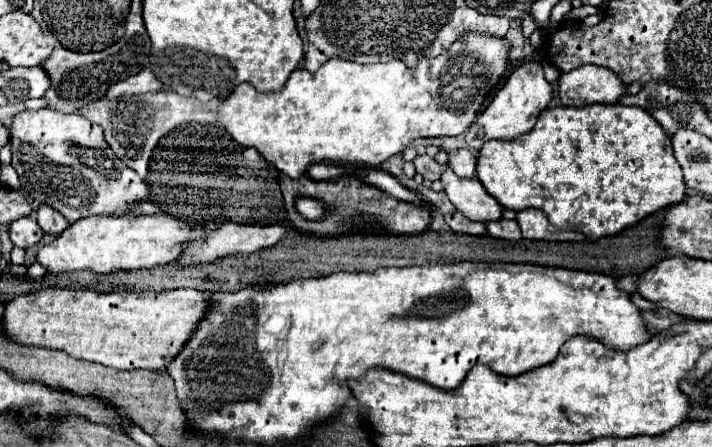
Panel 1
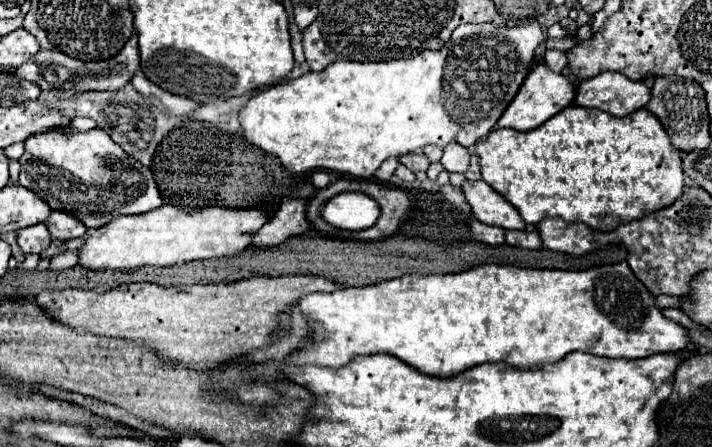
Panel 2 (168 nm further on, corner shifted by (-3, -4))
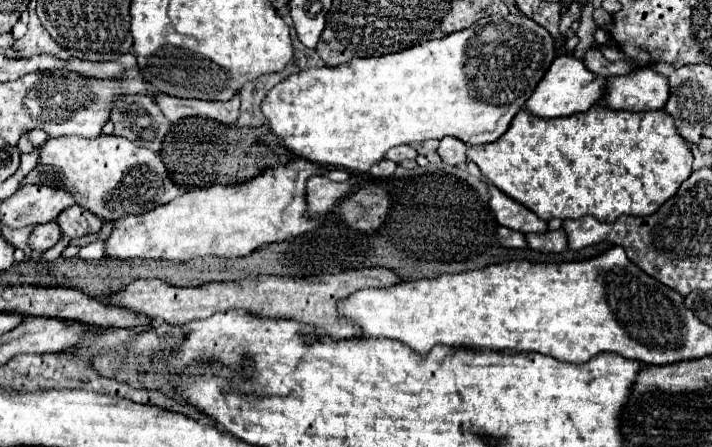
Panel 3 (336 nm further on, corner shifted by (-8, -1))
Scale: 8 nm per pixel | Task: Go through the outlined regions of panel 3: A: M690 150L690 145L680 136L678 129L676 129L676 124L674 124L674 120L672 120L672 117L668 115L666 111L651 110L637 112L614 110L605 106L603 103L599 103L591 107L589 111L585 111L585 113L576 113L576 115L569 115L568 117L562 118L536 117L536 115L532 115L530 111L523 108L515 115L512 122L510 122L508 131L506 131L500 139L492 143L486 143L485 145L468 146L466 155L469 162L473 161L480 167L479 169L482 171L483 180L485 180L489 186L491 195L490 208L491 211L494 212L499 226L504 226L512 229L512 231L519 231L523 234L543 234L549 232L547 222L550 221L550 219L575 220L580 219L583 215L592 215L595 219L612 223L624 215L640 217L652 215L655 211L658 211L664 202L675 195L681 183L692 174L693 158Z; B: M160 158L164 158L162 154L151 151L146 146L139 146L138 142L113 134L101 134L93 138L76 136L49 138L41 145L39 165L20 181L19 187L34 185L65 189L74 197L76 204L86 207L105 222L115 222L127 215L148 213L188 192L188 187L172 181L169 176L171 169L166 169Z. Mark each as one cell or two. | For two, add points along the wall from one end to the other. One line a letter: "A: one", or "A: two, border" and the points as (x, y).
A: two, border (488, 185), (490, 183), (495, 185), (508, 196), (547, 221)
B: one

